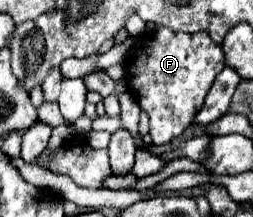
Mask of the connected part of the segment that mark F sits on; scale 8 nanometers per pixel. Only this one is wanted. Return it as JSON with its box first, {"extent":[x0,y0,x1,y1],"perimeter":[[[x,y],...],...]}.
{"extent":[126,27,226,145],"perimeter":[[[158,27],[154,35],[146,35],[140,49],[132,51],[126,63],[128,89],[134,93],[138,105],[148,111],[154,145],[174,141],[192,125],[216,75],[226,67],[224,51],[206,33],[174,33],[166,27]]]}

